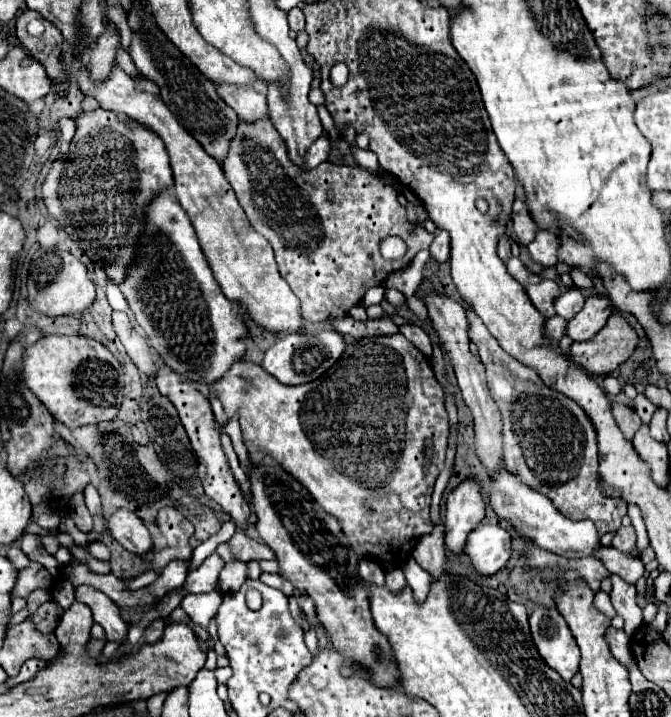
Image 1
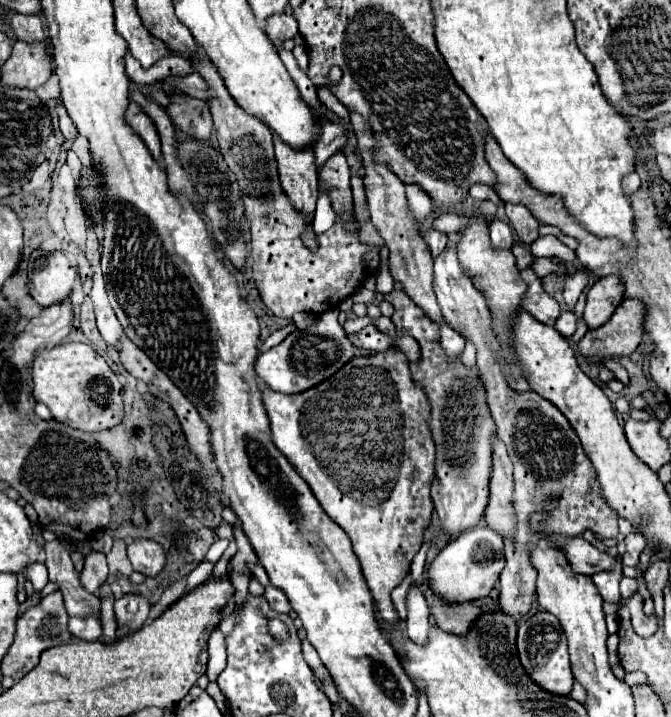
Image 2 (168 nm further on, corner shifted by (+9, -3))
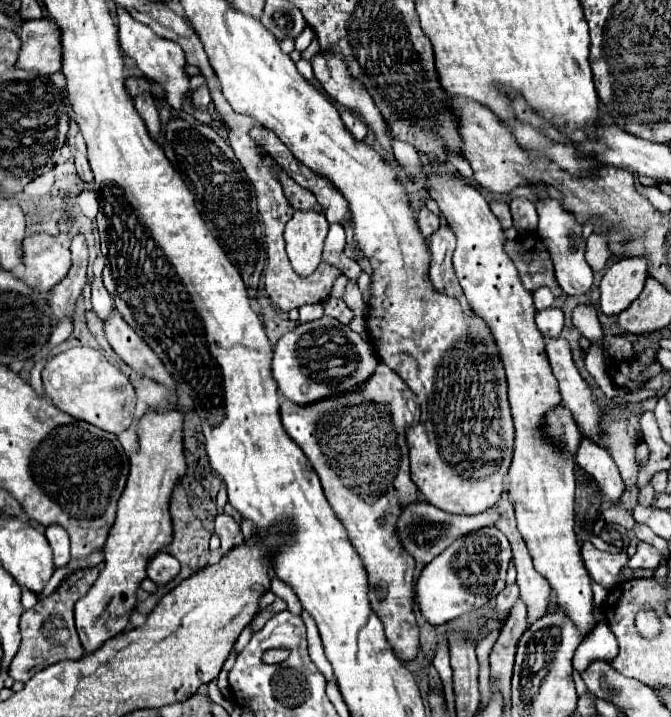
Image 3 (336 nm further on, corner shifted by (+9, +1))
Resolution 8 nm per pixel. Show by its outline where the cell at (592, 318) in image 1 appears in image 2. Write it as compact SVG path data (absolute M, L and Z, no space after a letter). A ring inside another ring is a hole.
M603 276L593 284L587 294L587 306L583 314L583 320L589 328L599 328L613 316L625 298L621 292L625 292L625 288L621 288L621 280L617 280L617 276Z

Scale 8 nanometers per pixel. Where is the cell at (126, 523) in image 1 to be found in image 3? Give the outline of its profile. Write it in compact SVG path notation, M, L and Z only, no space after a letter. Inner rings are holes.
M157 552L149 562L147 562L147 576L155 584L167 584L171 582L179 572L179 562L167 552Z

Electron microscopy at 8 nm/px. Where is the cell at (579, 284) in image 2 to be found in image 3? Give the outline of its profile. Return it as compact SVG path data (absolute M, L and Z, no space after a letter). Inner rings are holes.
M543 196L541 202L537 204L537 212L539 212L537 234L551 254L551 260L555 266L555 278L557 278L559 286L569 296L587 294L591 284L593 284L593 270L585 262L585 256L583 256L585 254L585 242L581 238L581 226L573 220L573 216L569 216L569 212L565 212L561 208L561 204L557 204L557 200L551 200L547 196Z

